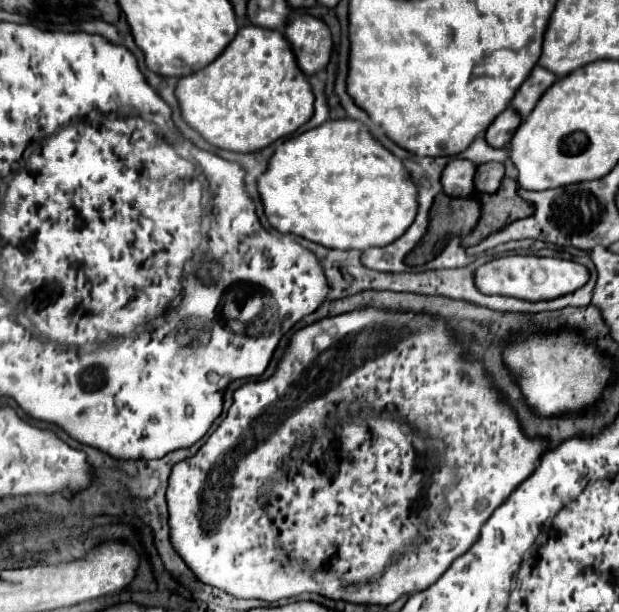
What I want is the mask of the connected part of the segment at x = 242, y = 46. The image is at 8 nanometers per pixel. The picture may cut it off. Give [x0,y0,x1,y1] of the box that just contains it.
[175,25,313,153]

